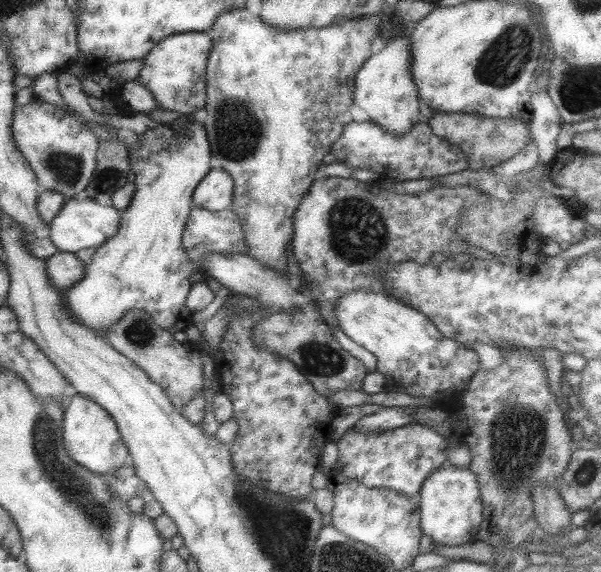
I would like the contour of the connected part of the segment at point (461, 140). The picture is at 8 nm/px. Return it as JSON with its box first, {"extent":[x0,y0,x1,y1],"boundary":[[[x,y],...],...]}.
{"extent":[427,114,526,171],"boundary":[[[433,114],[427,124],[436,137],[458,148],[467,159],[467,169],[476,171],[501,164],[516,155],[526,144],[526,123],[518,118],[484,118],[476,114]]]}

